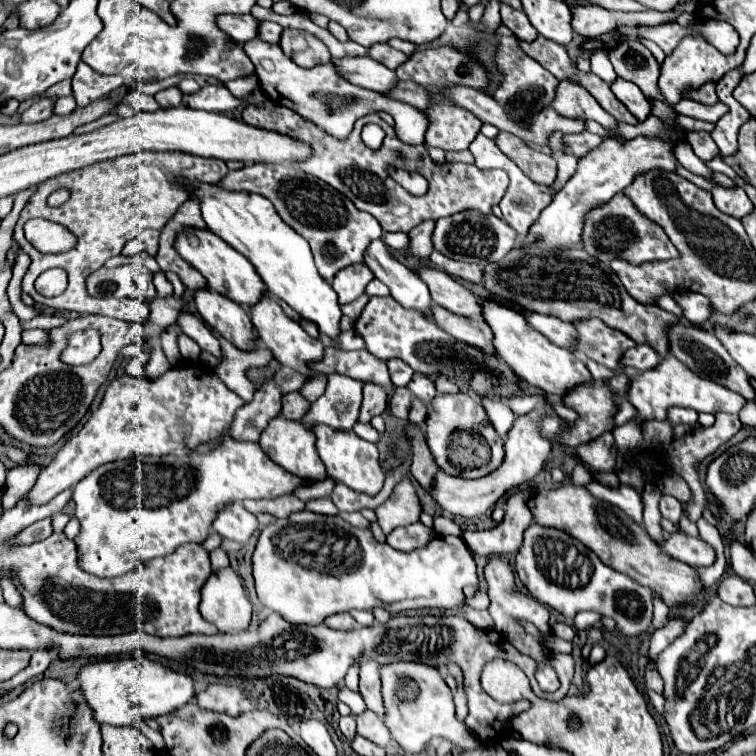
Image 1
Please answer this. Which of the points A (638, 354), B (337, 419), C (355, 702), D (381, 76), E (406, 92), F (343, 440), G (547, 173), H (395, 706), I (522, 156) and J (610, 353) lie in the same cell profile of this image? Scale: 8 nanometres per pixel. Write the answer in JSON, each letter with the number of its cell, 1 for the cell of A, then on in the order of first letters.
{"A":1,"B":2,"C":3,"D":4,"E":5,"F":6,"G":7,"H":8,"I":7,"J":9}

